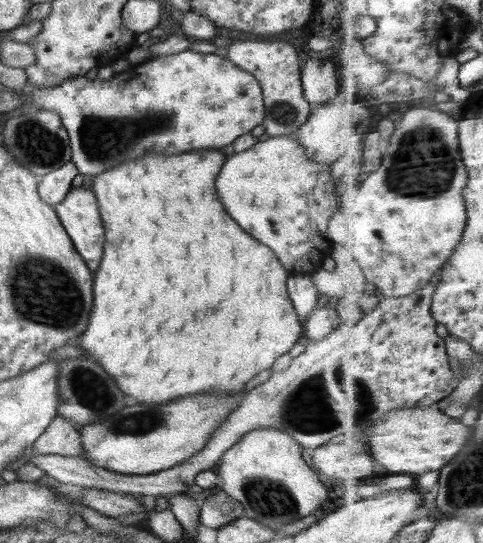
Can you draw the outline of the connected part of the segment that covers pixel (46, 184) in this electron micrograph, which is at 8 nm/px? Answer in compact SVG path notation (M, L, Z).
M70 160L62 167L40 177L37 188L40 197L51 206L60 203L73 188L73 179L79 174L75 163Z

